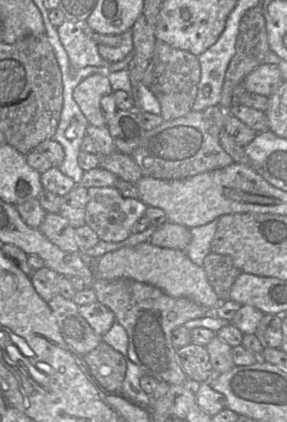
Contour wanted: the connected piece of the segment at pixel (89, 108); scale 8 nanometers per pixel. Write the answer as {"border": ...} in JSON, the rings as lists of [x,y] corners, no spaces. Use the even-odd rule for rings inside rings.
{"border":[[[93,74],[81,81],[74,89],[73,99],[93,126],[107,126],[118,111],[106,74]]]}

